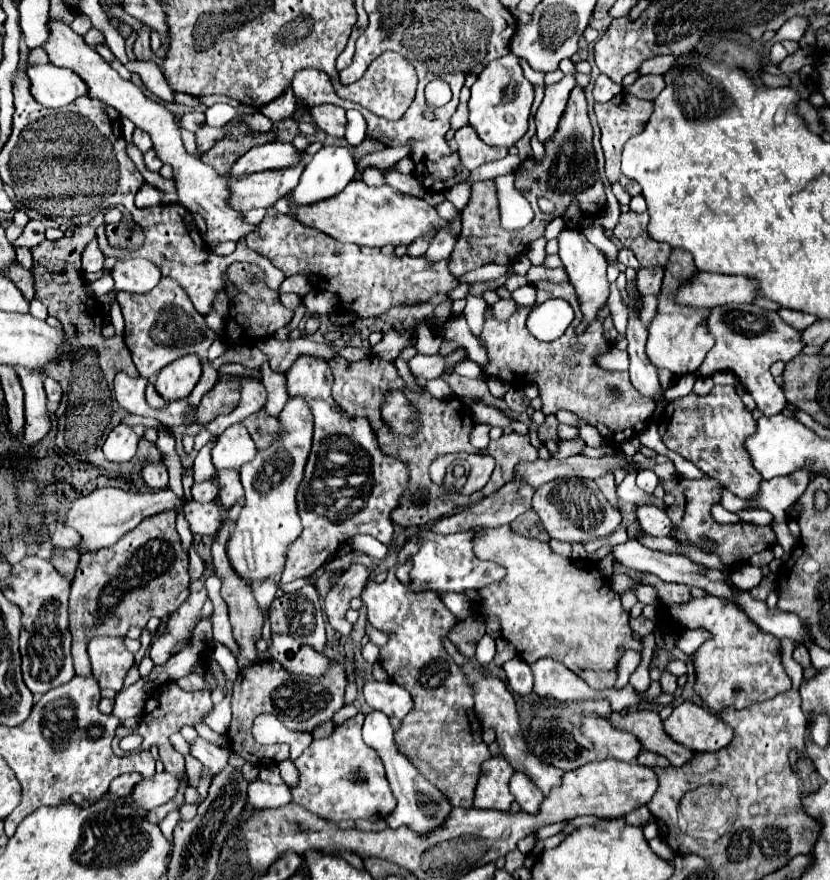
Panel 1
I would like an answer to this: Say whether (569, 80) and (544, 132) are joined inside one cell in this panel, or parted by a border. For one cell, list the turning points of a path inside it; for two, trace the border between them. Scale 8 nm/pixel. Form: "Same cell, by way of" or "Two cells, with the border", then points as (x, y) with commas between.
Same cell, by way of (544, 127)

